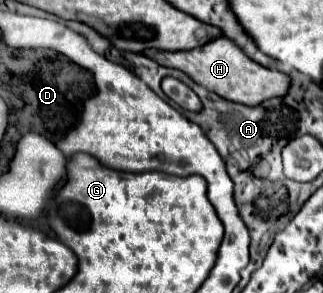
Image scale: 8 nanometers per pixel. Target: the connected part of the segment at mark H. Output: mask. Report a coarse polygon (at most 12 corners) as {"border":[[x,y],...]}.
{"border":[[228,37],[144,55],[228,101],[284,97],[290,77],[252,61]]}

